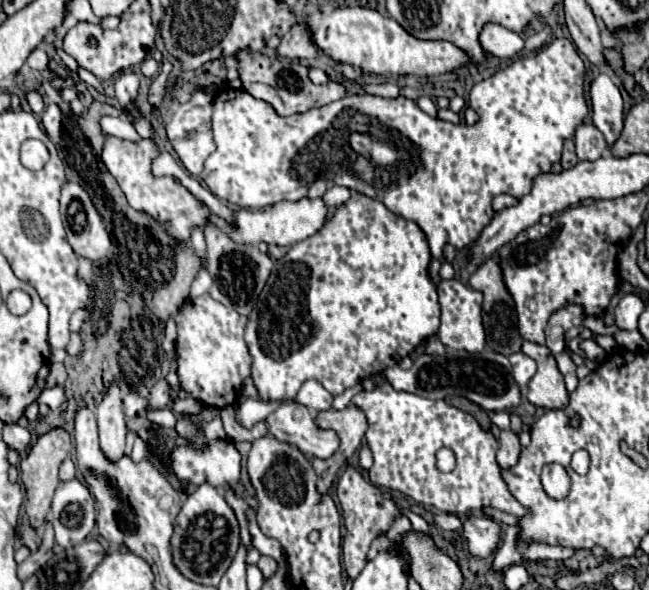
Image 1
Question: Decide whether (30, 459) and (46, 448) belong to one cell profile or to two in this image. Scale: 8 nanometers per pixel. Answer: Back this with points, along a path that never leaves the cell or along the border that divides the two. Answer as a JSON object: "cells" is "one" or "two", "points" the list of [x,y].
{"cells":"one","points":[[39,456]]}

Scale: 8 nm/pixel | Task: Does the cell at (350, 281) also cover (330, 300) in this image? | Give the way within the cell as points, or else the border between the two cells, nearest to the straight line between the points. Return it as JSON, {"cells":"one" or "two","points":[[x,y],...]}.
{"cells":"one","points":[[336,290]]}

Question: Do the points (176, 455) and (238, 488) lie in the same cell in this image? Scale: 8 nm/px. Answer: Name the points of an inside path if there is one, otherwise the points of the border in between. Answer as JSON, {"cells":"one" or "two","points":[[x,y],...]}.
{"cells":"one","points":[[226,466]]}

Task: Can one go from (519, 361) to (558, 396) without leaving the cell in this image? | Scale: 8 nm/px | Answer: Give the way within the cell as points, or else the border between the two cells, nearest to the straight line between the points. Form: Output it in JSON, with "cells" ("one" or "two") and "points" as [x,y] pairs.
{"cells":"two","points":[[522,351],[537,363],[537,371],[529,380],[526,388]]}

